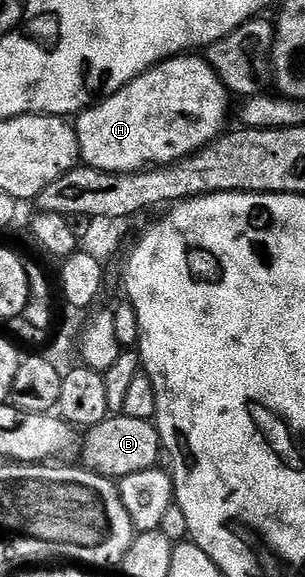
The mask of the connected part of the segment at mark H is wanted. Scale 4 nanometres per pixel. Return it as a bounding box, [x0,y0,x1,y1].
[77,55,232,172]

